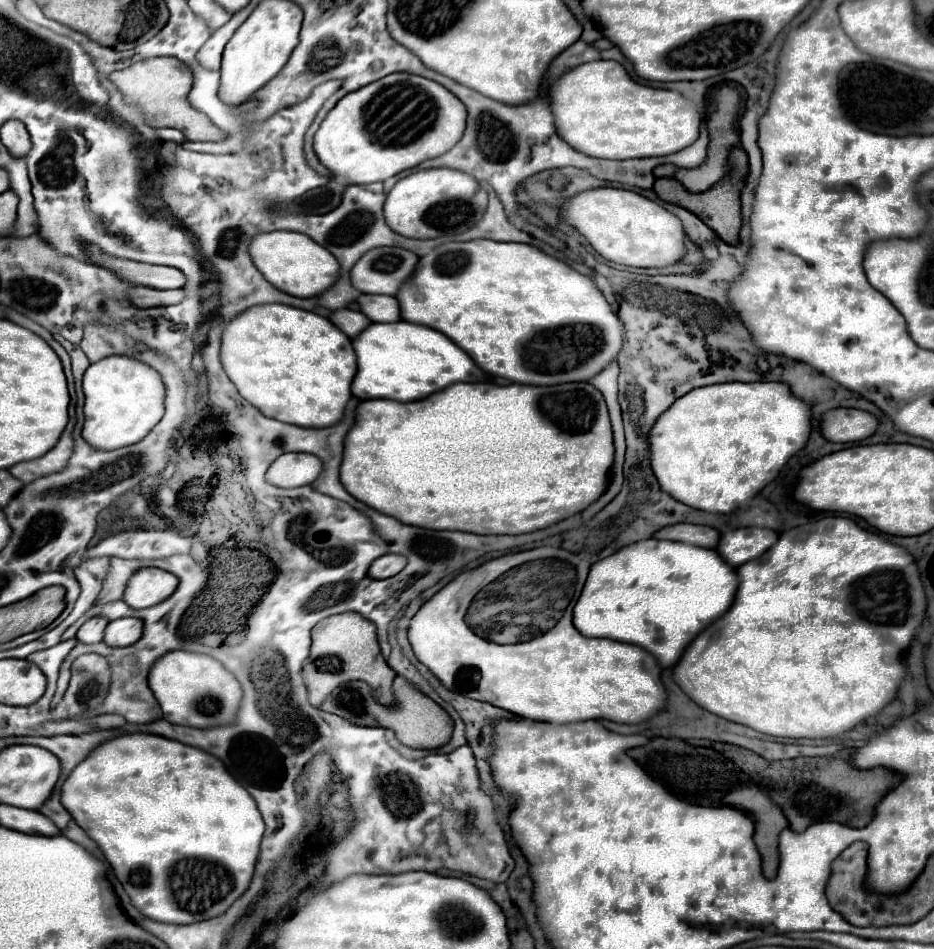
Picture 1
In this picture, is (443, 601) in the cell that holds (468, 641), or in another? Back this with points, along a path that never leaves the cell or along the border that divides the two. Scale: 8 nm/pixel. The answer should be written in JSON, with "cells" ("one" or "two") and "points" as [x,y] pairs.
{"cells":"one","points":[[459,638],[443,628]]}

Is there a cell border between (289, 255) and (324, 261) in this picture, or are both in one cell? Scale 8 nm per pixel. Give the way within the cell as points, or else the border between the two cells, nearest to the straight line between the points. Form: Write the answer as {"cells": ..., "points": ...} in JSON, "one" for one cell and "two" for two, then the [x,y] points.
{"cells":"one","points":[[308,250]]}

